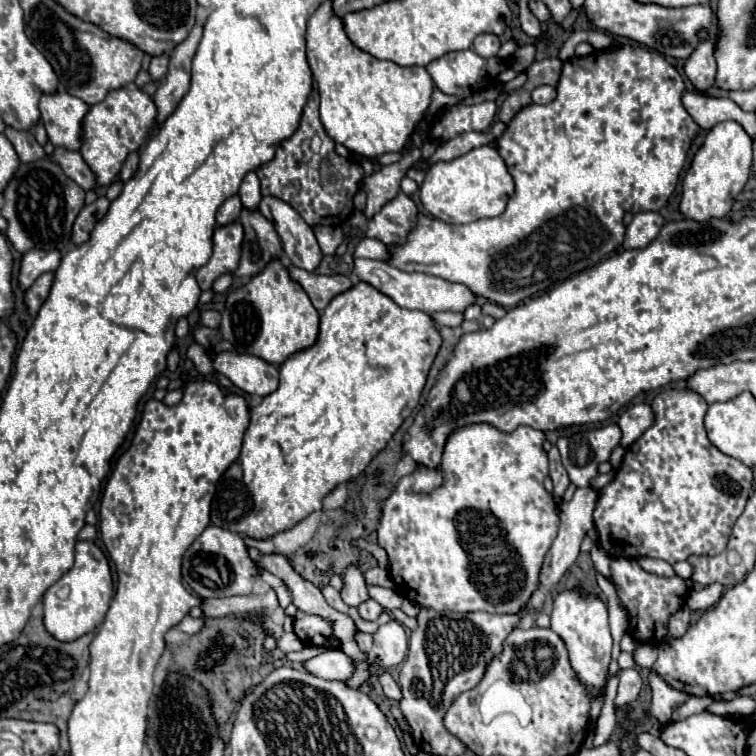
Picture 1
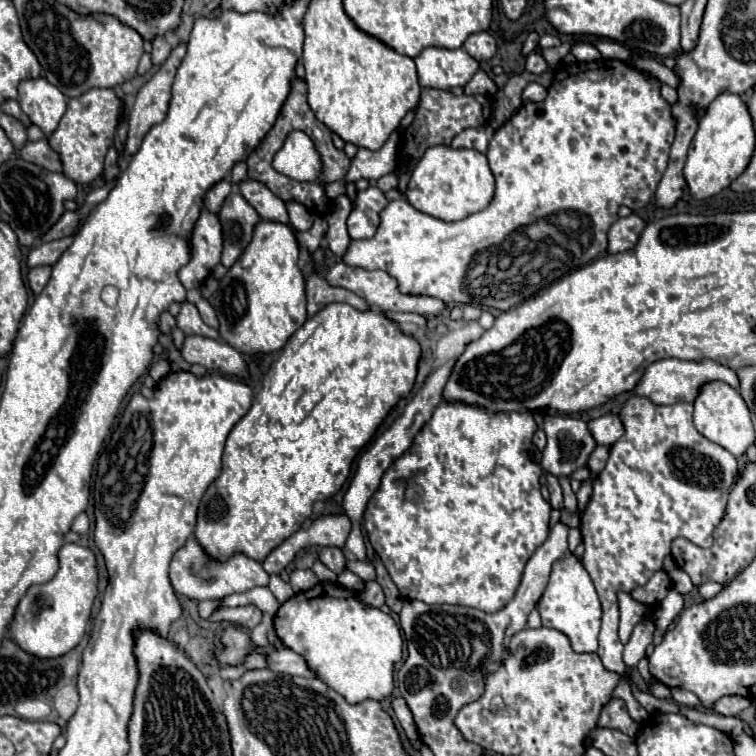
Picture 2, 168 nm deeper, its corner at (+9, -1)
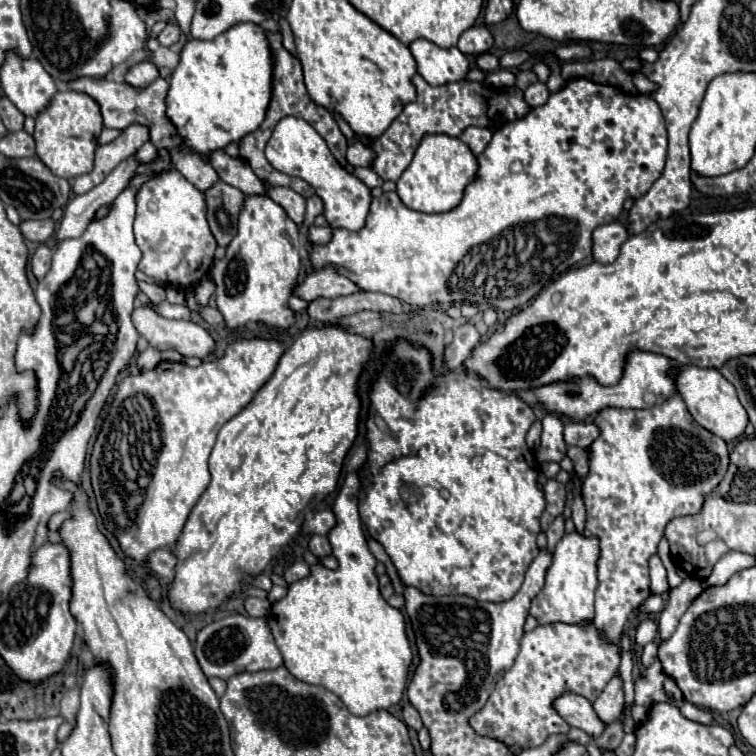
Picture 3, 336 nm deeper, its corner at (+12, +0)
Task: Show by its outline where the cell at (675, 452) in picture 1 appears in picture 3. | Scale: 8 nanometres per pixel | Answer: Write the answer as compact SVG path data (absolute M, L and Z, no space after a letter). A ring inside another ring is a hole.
M672 395L654 409L608 407L596 415L594 423L600 427L600 437L588 449L590 473L582 483L582 499L588 515L586 537L596 537L600 541L594 627L610 645L618 645L628 615L650 595L648 559L656 555L666 523L676 517L700 513L706 495L710 495L726 475L730 453L720 437L708 433L692 419L680 395Z

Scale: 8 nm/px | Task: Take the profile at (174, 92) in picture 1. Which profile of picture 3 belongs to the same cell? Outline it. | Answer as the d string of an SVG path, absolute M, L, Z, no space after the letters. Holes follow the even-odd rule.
M132 123L120 133L116 141L108 145L100 145L96 149L94 169L72 181L74 193L82 195L82 193L88 193L92 187L100 185L110 171L114 171L122 161L134 155L146 141L150 141L150 127L142 123Z

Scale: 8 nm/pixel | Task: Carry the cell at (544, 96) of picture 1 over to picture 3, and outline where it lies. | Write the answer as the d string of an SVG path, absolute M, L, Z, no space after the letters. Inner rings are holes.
M538 81L538 83L532 83L532 85L524 91L524 101L526 101L530 107L540 107L540 105L546 103L548 95L550 95L548 87Z

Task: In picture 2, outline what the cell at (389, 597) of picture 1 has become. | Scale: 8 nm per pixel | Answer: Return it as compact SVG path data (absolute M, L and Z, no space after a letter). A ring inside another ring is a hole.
M343 570L341 574L339 574L339 580L337 580L341 586L345 586L345 588L355 588L355 590L361 590L363 588L363 582L361 582L361 578L357 578L353 572L349 572L349 570Z

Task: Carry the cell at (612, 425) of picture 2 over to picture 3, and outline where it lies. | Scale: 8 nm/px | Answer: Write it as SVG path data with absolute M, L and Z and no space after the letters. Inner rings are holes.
M568 421L564 429L564 439L568 445L578 445L588 449L600 435L600 429L592 421Z

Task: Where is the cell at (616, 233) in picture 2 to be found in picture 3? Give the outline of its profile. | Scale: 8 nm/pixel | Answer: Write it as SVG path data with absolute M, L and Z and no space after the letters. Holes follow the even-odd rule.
M618 221L600 225L594 231L594 261L612 263L616 259L616 255L620 253L620 245L628 237L630 237L628 229Z

